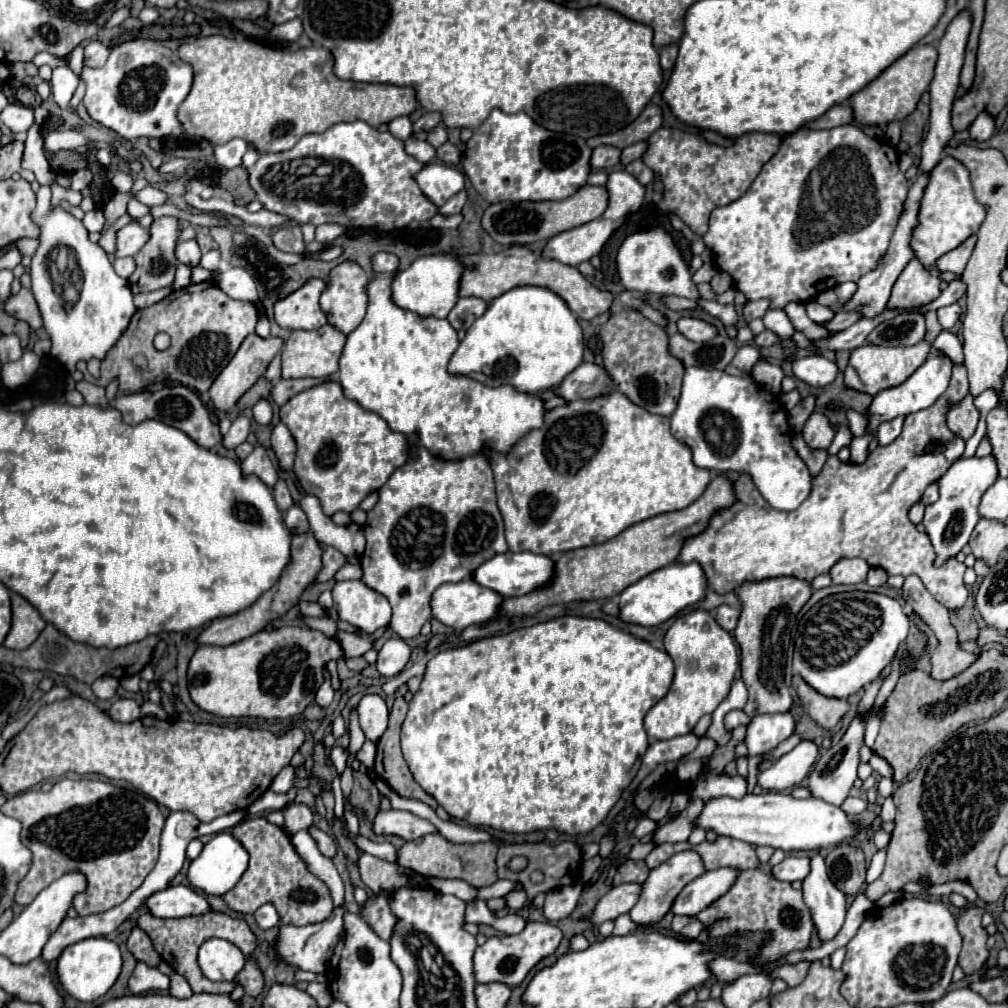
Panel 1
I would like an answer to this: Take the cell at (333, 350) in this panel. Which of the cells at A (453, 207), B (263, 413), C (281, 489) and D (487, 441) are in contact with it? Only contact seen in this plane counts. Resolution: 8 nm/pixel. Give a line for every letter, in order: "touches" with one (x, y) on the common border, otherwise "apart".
A: apart
B: apart
C: apart
D: touches (340, 356)

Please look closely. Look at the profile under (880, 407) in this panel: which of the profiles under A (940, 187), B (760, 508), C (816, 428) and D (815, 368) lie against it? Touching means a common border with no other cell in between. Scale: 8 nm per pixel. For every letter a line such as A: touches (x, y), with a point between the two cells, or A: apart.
A: apart
B: touches (938, 397)
C: apart
D: apart

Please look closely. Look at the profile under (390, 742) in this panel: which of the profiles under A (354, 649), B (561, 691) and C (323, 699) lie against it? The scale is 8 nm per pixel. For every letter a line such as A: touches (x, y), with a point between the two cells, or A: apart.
A: apart
B: touches (407, 762)
C: apart

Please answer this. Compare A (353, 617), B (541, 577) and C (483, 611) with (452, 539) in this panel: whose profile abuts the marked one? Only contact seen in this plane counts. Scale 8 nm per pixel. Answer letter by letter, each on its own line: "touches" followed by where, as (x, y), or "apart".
A: touches (381, 595)
B: touches (485, 561)
C: touches (437, 587)

